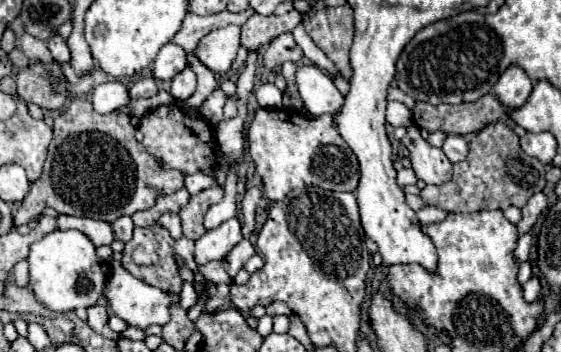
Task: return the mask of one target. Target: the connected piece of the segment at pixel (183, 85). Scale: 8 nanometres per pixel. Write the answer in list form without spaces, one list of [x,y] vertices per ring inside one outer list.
[[[186,67],[182,73],[178,73],[172,79],[170,95],[174,99],[188,99],[188,97],[192,97],[194,91],[196,91],[196,75],[194,75],[194,71],[190,67]]]

